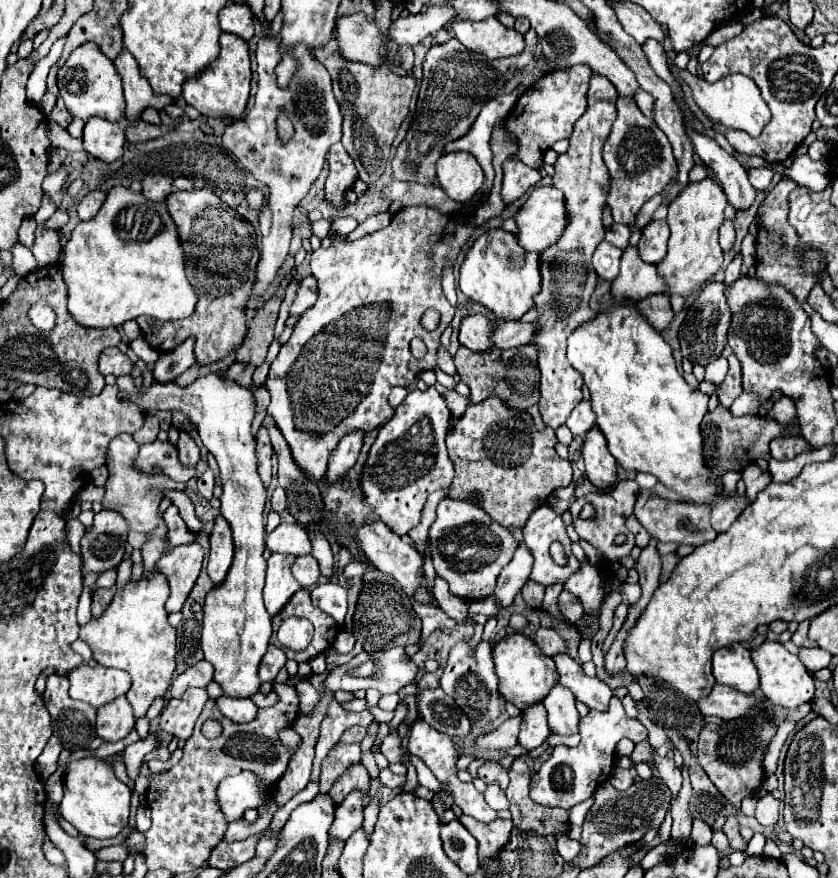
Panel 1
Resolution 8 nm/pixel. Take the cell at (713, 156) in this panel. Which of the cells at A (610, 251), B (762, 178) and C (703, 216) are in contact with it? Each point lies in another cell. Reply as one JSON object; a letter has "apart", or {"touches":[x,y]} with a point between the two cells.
{"A":"apart","B":{"touches":[750,182]},"C":{"touches":[722,189]}}

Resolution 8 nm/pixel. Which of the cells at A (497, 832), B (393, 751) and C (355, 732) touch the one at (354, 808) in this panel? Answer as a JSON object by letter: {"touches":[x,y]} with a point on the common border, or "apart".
{"A":"apart","B":"apart","C":"apart"}

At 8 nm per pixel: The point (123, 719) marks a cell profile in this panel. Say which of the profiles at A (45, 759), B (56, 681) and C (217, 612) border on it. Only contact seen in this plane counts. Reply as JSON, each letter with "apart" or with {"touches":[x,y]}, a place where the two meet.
{"A":"apart","B":{"touches":[95,722]},"C":"apart"}

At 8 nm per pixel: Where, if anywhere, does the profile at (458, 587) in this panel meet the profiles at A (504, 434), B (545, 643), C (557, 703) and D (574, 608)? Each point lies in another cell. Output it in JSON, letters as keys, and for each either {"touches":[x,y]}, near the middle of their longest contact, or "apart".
{"A":{"touches":[486,512]},"B":"apart","C":"apart","D":"apart"}

